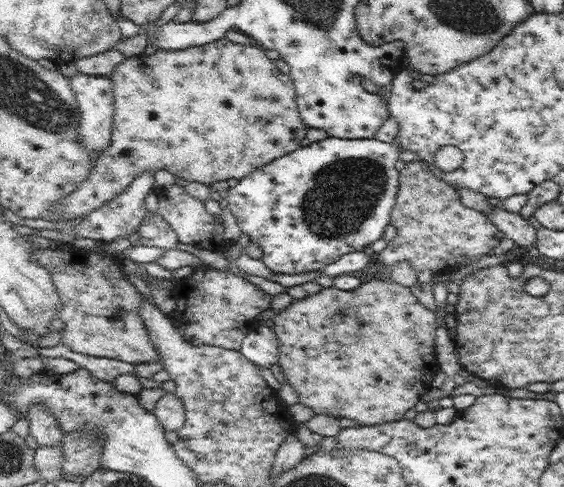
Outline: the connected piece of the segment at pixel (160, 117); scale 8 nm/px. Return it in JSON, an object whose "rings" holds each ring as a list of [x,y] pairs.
{"rings":[[[219,38],[215,42],[183,50],[157,50],[151,56],[141,54],[125,58],[115,66],[109,78],[113,80],[115,96],[111,146],[99,154],[93,174],[85,184],[81,184],[77,194],[69,194],[69,198],[57,206],[57,222],[73,222],[93,214],[97,208],[127,190],[127,186],[143,172],[153,176],[157,170],[165,170],[171,176],[181,176],[185,182],[205,186],[227,182],[231,178],[241,180],[275,158],[299,150],[299,140],[303,140],[307,132],[297,110],[291,76],[281,74],[275,68],[275,62],[265,56],[263,48],[241,46]]]}

